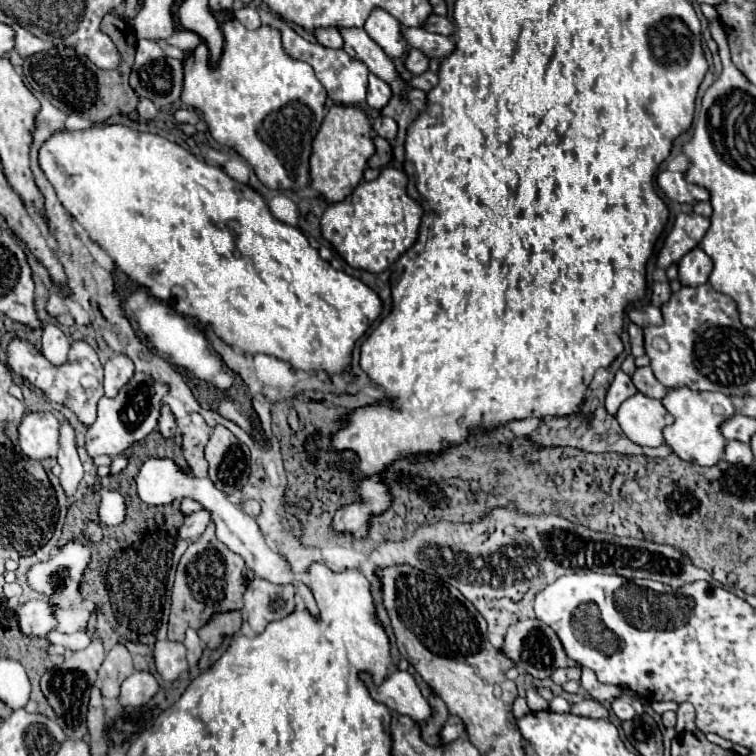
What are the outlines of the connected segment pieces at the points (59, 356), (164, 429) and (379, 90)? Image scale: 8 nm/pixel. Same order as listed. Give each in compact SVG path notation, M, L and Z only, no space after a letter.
M55 325L43 327L43 355L51 365L55 365L55 367L65 365L69 347L71 347L71 343L67 341L67 337L63 335L63 331L59 327L55 327Z
M167 405L161 407L161 417L159 417L159 431L163 437L173 437L175 431L177 431L177 425L175 425L175 417L171 413L171 409Z
M369 75L369 87L367 87L367 105L375 111L381 111L389 99L393 97L393 91L389 87L389 83L385 83L383 79L379 79L377 75Z

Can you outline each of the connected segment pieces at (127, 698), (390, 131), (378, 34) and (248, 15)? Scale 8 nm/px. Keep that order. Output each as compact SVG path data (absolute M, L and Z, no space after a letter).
M137 671L123 681L119 705L121 707L141 707L141 705L149 703L157 691L159 691L157 679L151 673Z
M377 115L377 117L373 119L371 127L373 127L373 131L375 131L379 137L383 137L383 139L387 139L387 141L393 141L395 135L397 135L397 123L395 123L391 117Z
M375 7L369 19L365 21L363 29L385 51L385 55L401 57L405 53L407 45L401 37L401 23L395 17L391 17L385 9Z
M243 7L239 11L235 11L235 19L239 19L247 29L259 29L261 27L261 19L255 7Z

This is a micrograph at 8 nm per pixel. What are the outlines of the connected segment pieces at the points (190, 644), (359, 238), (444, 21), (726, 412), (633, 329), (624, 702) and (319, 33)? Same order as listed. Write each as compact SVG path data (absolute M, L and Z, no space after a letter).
M189 629L189 633L187 633L187 637L185 637L185 647L187 647L187 661L189 661L189 665L191 667L195 667L197 663L199 663L199 659L201 659L201 653L203 653L203 641L199 639L199 635L197 635L197 631L193 631L193 629Z
M389 167L375 181L361 181L345 201L329 205L321 217L321 233L351 267L383 273L415 243L421 215L421 205L407 195L407 175Z
M429 15L423 27L431 33L439 33L439 35L447 35L447 37L451 37L455 33L455 25L447 17L439 17L439 15Z
M677 387L667 389L663 405L675 417L675 421L663 429L663 437L671 445L673 453L689 463L697 463L703 467L715 465L725 451L725 437L721 437L719 431L721 421L725 421L725 417L731 417L735 413L731 399L715 391L693 391L689 387Z
M629 323L627 331L629 331L629 341L631 341L631 353L635 357L643 355L645 353L645 349L643 349L643 329L637 327L637 325L633 325L633 323Z
M621 695L621 697L613 699L611 709L613 709L613 713L615 713L621 721L627 721L627 719L633 719L633 717L635 717L635 709L633 709L631 699L629 699L627 695Z
M319 27L319 29L313 29L313 35L317 37L317 43L323 45L323 47L333 47L333 49L341 49L343 47L343 41L341 41L341 35L335 27Z

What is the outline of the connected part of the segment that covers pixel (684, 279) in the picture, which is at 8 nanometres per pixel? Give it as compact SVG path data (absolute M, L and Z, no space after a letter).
M695 247L679 261L679 281L683 285L703 285L707 283L711 269L711 257L701 247Z

